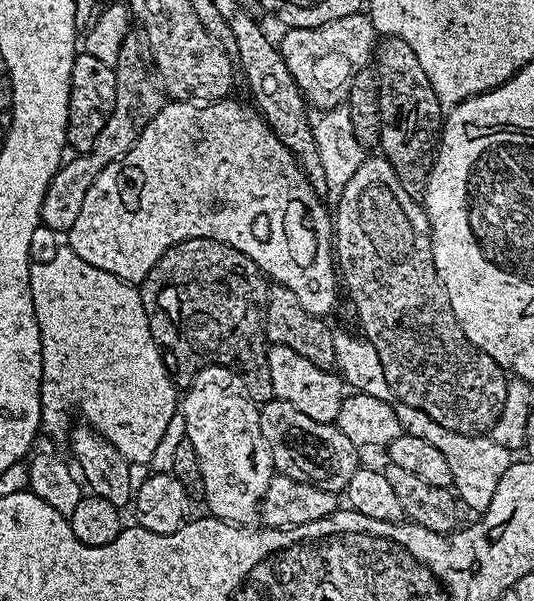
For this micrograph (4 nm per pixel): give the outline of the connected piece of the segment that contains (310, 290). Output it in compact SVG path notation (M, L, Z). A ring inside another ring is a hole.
M227 99L209 103L195 103L193 101L166 103L160 112L146 124L144 131L136 139L132 151L128 151L116 163L104 167L104 171L100 171L96 183L92 183L92 187L88 187L88 196L84 198L80 216L76 218L76 223L72 223L70 228L68 247L72 251L76 251L76 255L80 255L80 259L84 259L84 263L92 263L92 267L108 271L122 281L140 283L172 246L180 244L181 241L190 241L194 237L207 237L213 241L228 243L232 247L236 247L236 251L248 255L248 259L255 261L259 270L271 282L284 285L290 291L295 292L296 297L300 299L300 305L306 311L314 317L325 318L326 313L332 312L334 304L338 301L338 281L340 285L340 277L336 272L336 245L332 240L334 227L331 210L329 213L322 206L323 198L310 186L310 181L302 172L298 160L292 155L292 151L288 151L288 147L284 147L284 143L280 143L278 136L268 128L266 122L249 104L247 104L248 106L241 105L240 102L234 100Z

